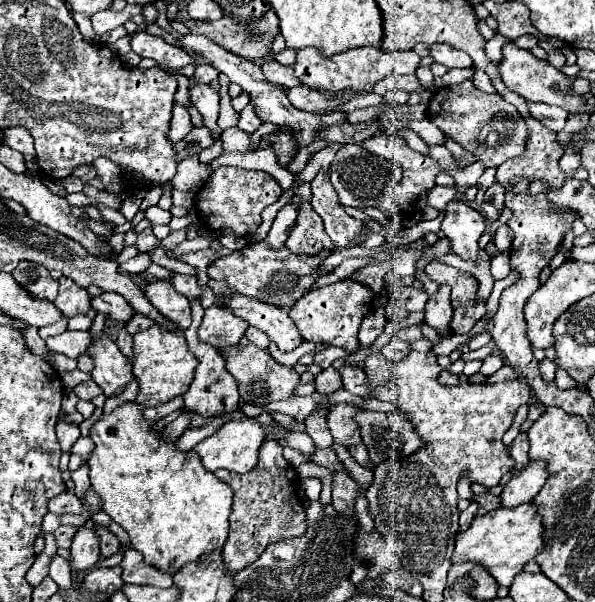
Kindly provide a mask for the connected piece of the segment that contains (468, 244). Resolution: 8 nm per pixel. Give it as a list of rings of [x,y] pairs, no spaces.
[[[462,200],[448,202],[442,218],[440,230],[450,240],[452,250],[464,260],[476,260],[478,256],[478,238],[482,236],[486,222],[482,214],[470,208]]]

